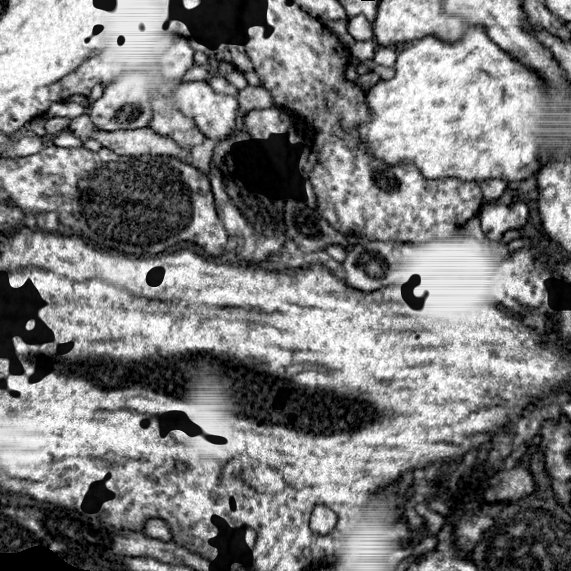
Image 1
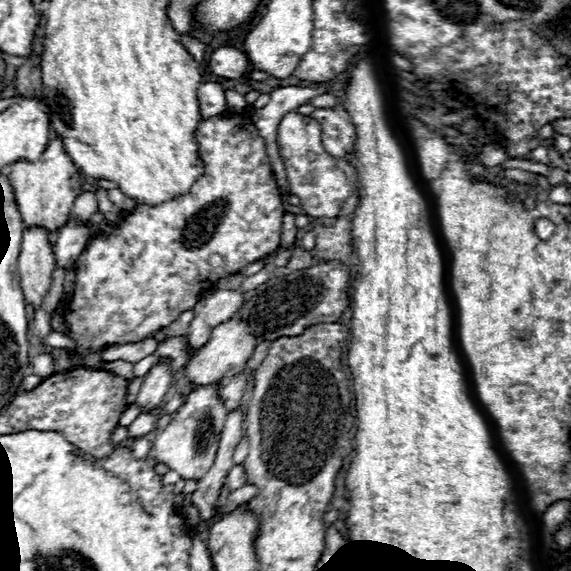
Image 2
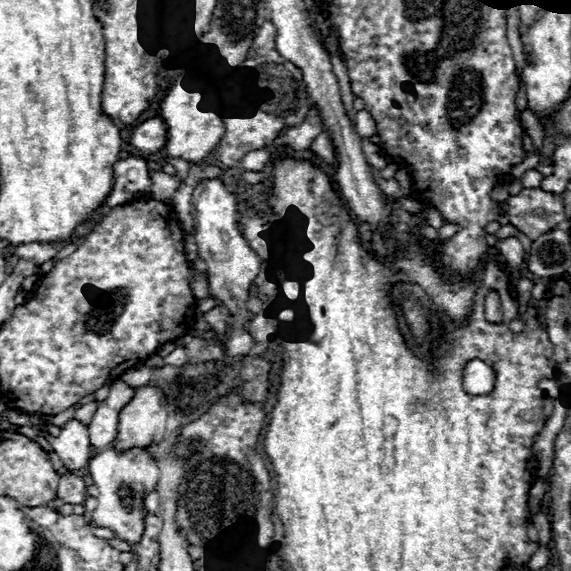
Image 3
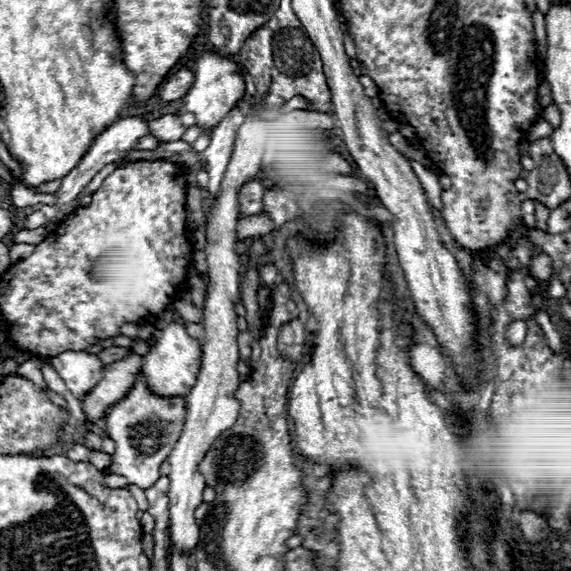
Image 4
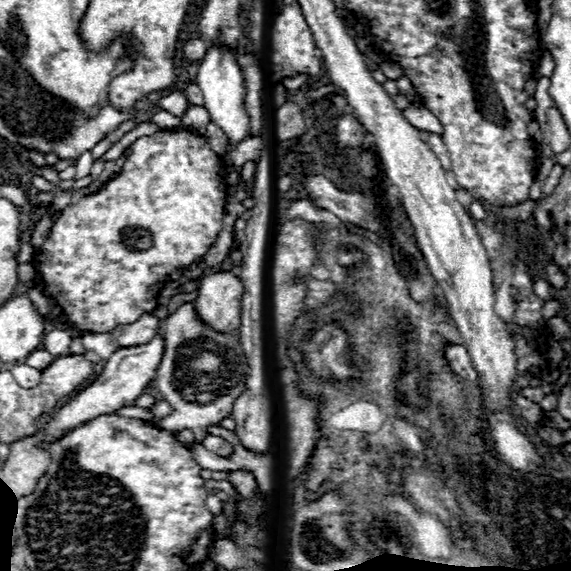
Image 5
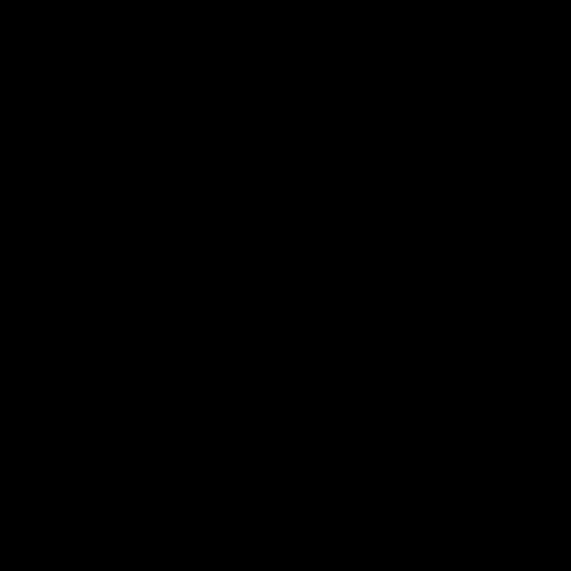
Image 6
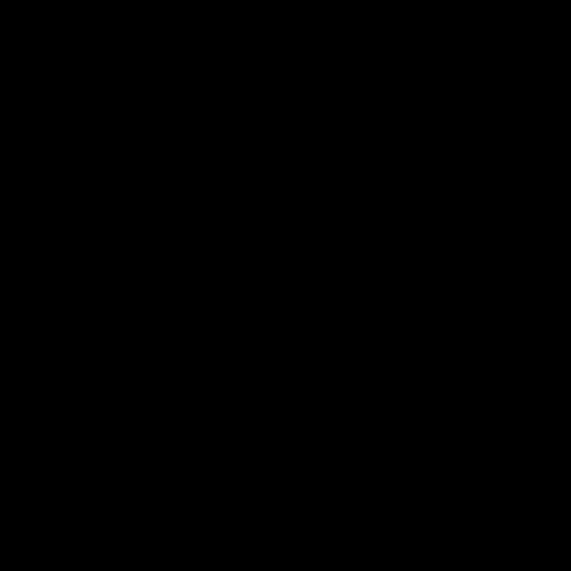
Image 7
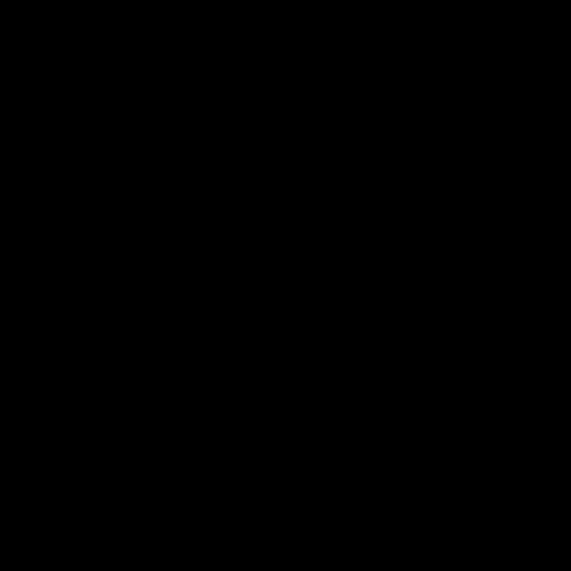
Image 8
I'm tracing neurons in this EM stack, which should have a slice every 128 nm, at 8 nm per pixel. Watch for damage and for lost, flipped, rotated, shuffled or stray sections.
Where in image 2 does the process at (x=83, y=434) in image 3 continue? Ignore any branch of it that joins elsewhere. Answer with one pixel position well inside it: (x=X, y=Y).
(x=158, y=383)

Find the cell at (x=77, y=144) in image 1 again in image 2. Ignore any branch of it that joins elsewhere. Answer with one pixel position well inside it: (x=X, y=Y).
(x=236, y=478)

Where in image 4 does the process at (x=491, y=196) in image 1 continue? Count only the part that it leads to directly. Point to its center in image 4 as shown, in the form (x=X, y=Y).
(x=119, y=139)

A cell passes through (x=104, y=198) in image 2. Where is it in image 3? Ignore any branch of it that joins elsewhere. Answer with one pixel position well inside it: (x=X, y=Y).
(x=39, y=254)

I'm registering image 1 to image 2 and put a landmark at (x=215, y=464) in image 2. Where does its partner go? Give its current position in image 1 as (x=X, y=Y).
(x=108, y=131)

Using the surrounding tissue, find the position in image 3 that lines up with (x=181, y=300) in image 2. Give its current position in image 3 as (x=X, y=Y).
(x=90, y=382)

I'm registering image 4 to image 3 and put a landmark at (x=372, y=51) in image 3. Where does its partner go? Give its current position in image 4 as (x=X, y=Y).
(x=378, y=20)

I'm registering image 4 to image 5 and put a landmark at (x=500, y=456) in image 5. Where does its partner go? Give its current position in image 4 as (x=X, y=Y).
(x=488, y=524)

